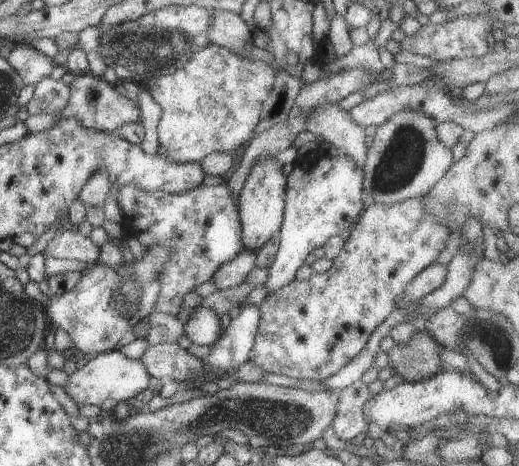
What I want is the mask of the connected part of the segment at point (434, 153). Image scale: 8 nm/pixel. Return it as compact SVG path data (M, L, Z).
M401 110L384 124L370 129L374 140L368 149L368 159L363 165L363 174L365 175L363 191L368 203L393 204L408 198L425 196L434 187L434 184L446 175L453 164L451 151L440 143L436 126L437 121L434 118L412 110Z

